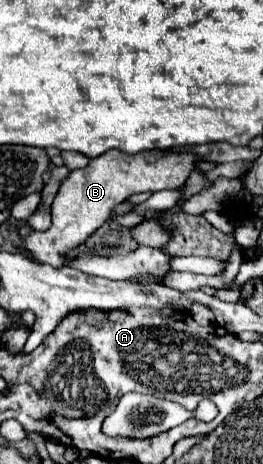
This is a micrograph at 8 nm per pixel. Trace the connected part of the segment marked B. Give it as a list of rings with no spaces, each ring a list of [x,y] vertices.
[[[118,150],[104,152],[104,156],[90,160],[90,164],[84,170],[72,170],[62,180],[60,190],[52,202],[52,226],[46,232],[30,232],[24,238],[22,248],[30,250],[34,260],[46,262],[54,268],[64,266],[68,250],[86,242],[86,238],[110,218],[114,206],[138,192],[160,192],[180,188],[188,174],[194,170],[194,162],[198,160],[194,154],[186,152],[176,154],[168,150],[148,150],[136,154],[134,170],[126,170],[122,158],[126,156]]]

